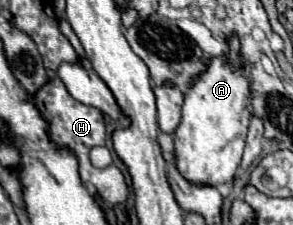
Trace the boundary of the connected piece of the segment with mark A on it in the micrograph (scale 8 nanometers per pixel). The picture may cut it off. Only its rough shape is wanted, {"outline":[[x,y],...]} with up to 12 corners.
{"outline":[[240,42],[192,84],[174,138],[196,186],[230,182],[250,122]]}

